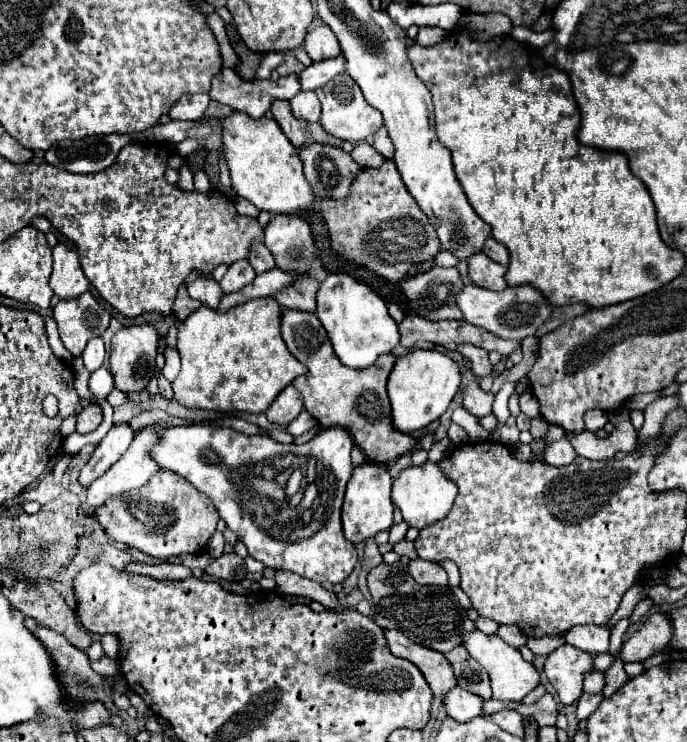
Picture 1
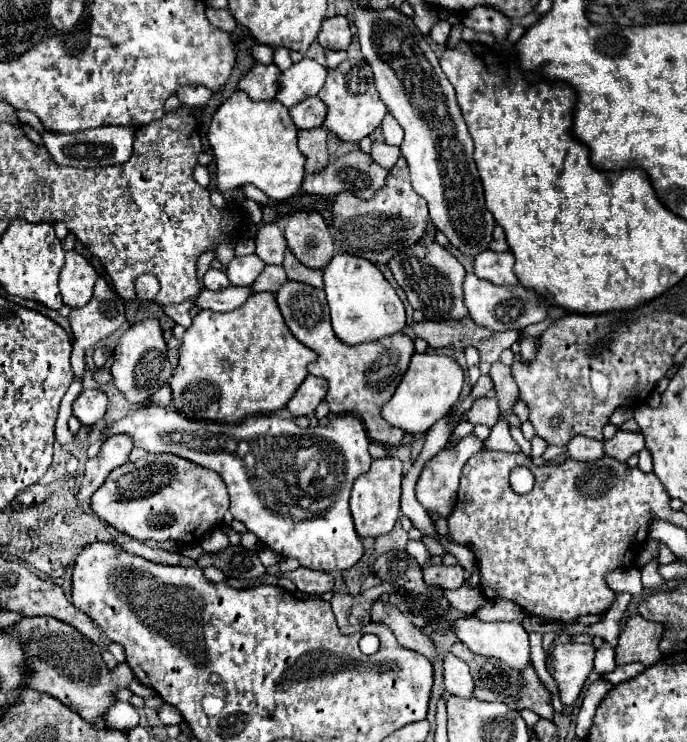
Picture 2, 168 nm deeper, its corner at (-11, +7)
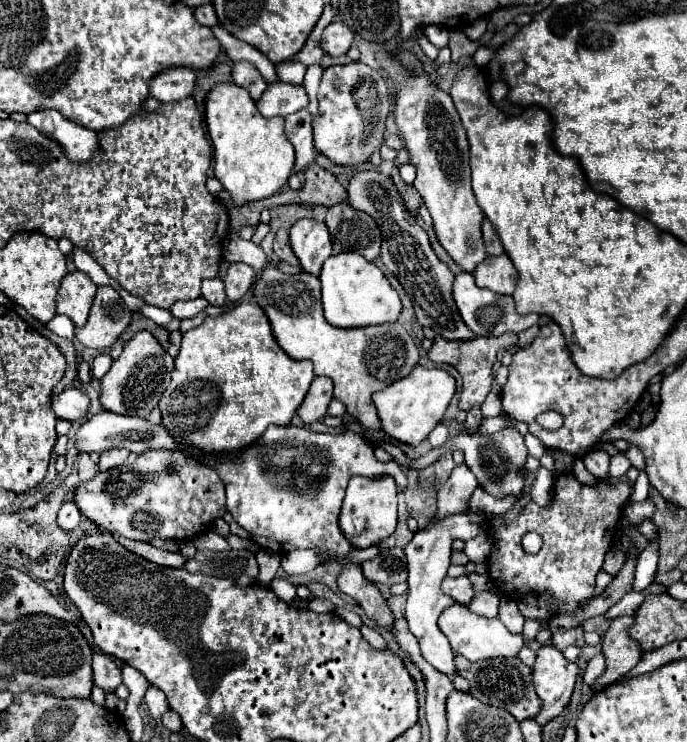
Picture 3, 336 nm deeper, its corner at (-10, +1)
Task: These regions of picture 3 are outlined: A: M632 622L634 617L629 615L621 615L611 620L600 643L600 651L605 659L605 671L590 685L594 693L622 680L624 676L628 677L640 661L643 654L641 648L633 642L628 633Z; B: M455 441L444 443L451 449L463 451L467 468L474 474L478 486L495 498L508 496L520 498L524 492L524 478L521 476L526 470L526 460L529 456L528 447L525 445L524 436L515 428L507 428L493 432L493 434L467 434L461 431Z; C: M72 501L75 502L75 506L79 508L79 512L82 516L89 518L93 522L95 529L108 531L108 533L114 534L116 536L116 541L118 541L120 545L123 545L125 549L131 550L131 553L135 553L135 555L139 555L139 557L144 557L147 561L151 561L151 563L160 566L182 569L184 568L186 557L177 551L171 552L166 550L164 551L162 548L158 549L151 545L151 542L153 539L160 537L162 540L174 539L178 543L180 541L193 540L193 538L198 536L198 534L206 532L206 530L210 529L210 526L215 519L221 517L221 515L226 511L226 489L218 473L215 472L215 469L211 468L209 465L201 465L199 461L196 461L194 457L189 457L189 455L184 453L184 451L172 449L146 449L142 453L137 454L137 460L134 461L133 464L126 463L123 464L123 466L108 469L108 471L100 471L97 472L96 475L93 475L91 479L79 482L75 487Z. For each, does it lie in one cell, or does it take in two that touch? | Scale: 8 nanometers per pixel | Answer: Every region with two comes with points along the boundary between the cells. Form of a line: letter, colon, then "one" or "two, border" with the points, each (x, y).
A: one
B: one
C: two, border (116, 536), (122, 535), (127, 538), (150, 542)

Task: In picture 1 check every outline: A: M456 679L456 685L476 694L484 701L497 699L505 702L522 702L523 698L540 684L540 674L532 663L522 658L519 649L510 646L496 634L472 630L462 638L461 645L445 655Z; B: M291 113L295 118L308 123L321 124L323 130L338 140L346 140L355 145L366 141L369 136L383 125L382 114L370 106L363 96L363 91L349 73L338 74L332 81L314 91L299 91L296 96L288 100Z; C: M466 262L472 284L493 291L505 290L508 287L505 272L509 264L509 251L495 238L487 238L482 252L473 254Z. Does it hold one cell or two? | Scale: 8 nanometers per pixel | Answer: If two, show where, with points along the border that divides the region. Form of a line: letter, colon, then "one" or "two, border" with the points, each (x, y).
A: two, border (461, 644), (488, 674), (492, 698)
B: two, border (314, 91), (319, 102), (318, 122)
C: two, border (482, 252), (494, 261), (507, 265)

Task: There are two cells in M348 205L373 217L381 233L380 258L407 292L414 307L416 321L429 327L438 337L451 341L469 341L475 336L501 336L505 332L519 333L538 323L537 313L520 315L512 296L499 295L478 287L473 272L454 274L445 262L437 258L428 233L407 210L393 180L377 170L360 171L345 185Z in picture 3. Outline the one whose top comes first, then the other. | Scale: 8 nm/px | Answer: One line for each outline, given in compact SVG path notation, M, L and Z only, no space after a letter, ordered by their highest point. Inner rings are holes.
M377 170L360 171L345 185L348 193L348 205L364 211L373 217L381 233L380 258L407 292L414 307L416 321L423 327L429 327L438 337L451 341L469 341L475 333L467 328L452 295L454 273L437 258L430 245L428 233L416 220L416 216L407 210L407 206L393 180Z
M460 272L454 274L452 295L463 322L476 336L498 337L505 332L519 333L537 324L540 318L540 315L537 315L537 313L520 315L515 309L512 296L499 295L499 293L490 291L490 289L478 287L473 272Z

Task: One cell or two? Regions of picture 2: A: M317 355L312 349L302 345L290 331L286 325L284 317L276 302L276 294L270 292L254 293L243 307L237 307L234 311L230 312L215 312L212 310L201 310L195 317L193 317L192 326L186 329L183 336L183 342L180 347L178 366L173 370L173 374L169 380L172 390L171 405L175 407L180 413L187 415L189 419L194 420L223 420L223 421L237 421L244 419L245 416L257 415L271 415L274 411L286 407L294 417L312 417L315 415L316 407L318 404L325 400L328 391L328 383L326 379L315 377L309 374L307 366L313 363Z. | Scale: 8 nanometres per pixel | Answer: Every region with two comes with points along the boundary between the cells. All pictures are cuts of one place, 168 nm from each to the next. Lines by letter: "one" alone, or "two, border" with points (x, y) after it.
A: two, border (309, 374), (293, 392), (285, 406)

